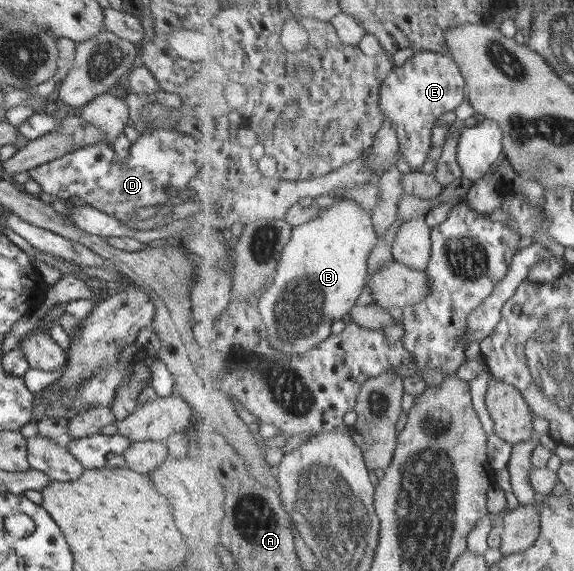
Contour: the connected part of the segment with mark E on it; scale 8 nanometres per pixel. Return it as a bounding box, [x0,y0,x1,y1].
[381,50,467,171]

